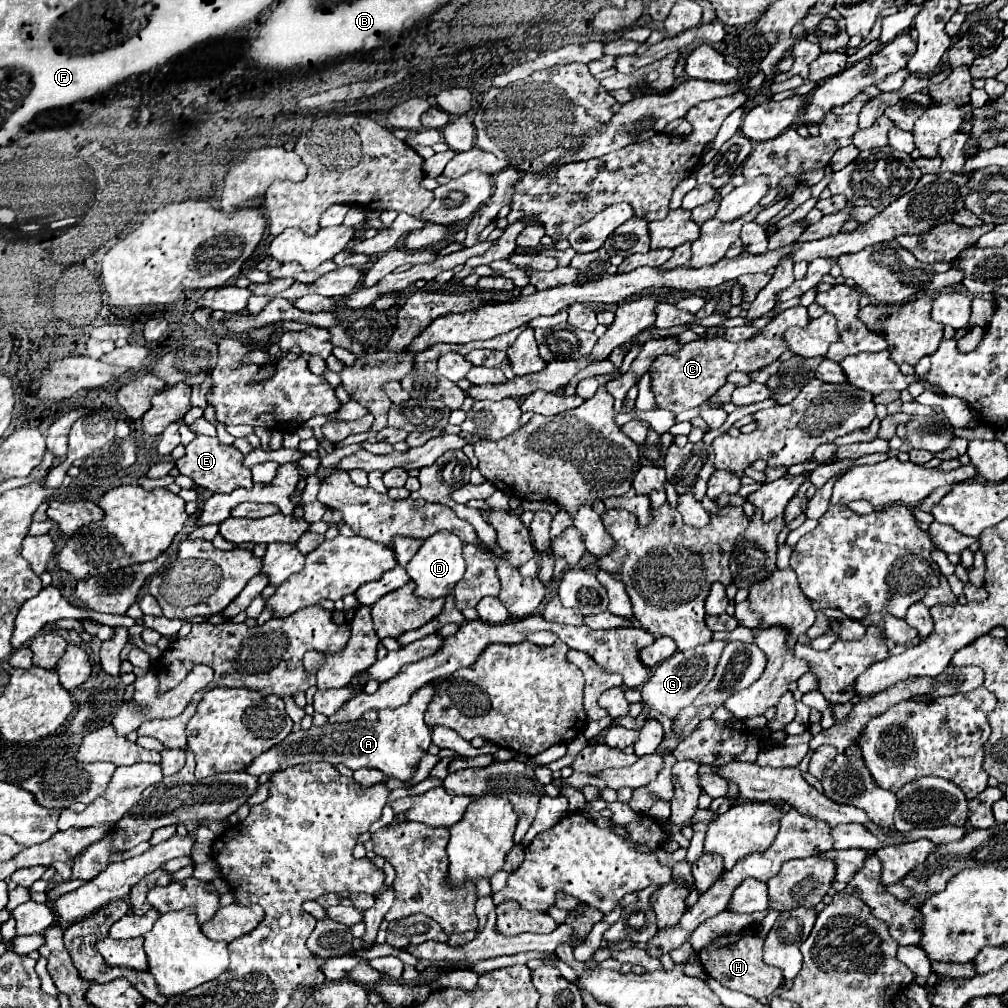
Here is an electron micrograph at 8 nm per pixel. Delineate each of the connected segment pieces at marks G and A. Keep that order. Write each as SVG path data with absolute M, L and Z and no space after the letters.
M710 641L710 643L700 645L696 649L676 651L672 657L664 659L660 665L652 667L652 673L650 673L648 681L640 689L642 691L642 701L650 703L656 711L674 719L680 713L680 709L690 705L696 699L696 695L706 687L706 683L712 679L716 663L718 663L720 653L722 653L726 643L728 641Z
M434 681L426 685L424 689L418 689L410 701L402 707L396 709L382 709L378 721L348 721L348 723L326 723L322 727L312 725L308 731L300 729L290 733L280 745L274 745L252 765L248 765L250 775L264 775L264 773L276 773L280 769L288 769L300 763L308 761L328 761L330 765L346 765L350 769L360 769L360 767L370 767L370 769L380 769L386 777L396 777L402 781L408 781L414 777L418 771L420 759L426 755L430 747L430 727L424 723L424 711L434 697L434 685L440 681Z

